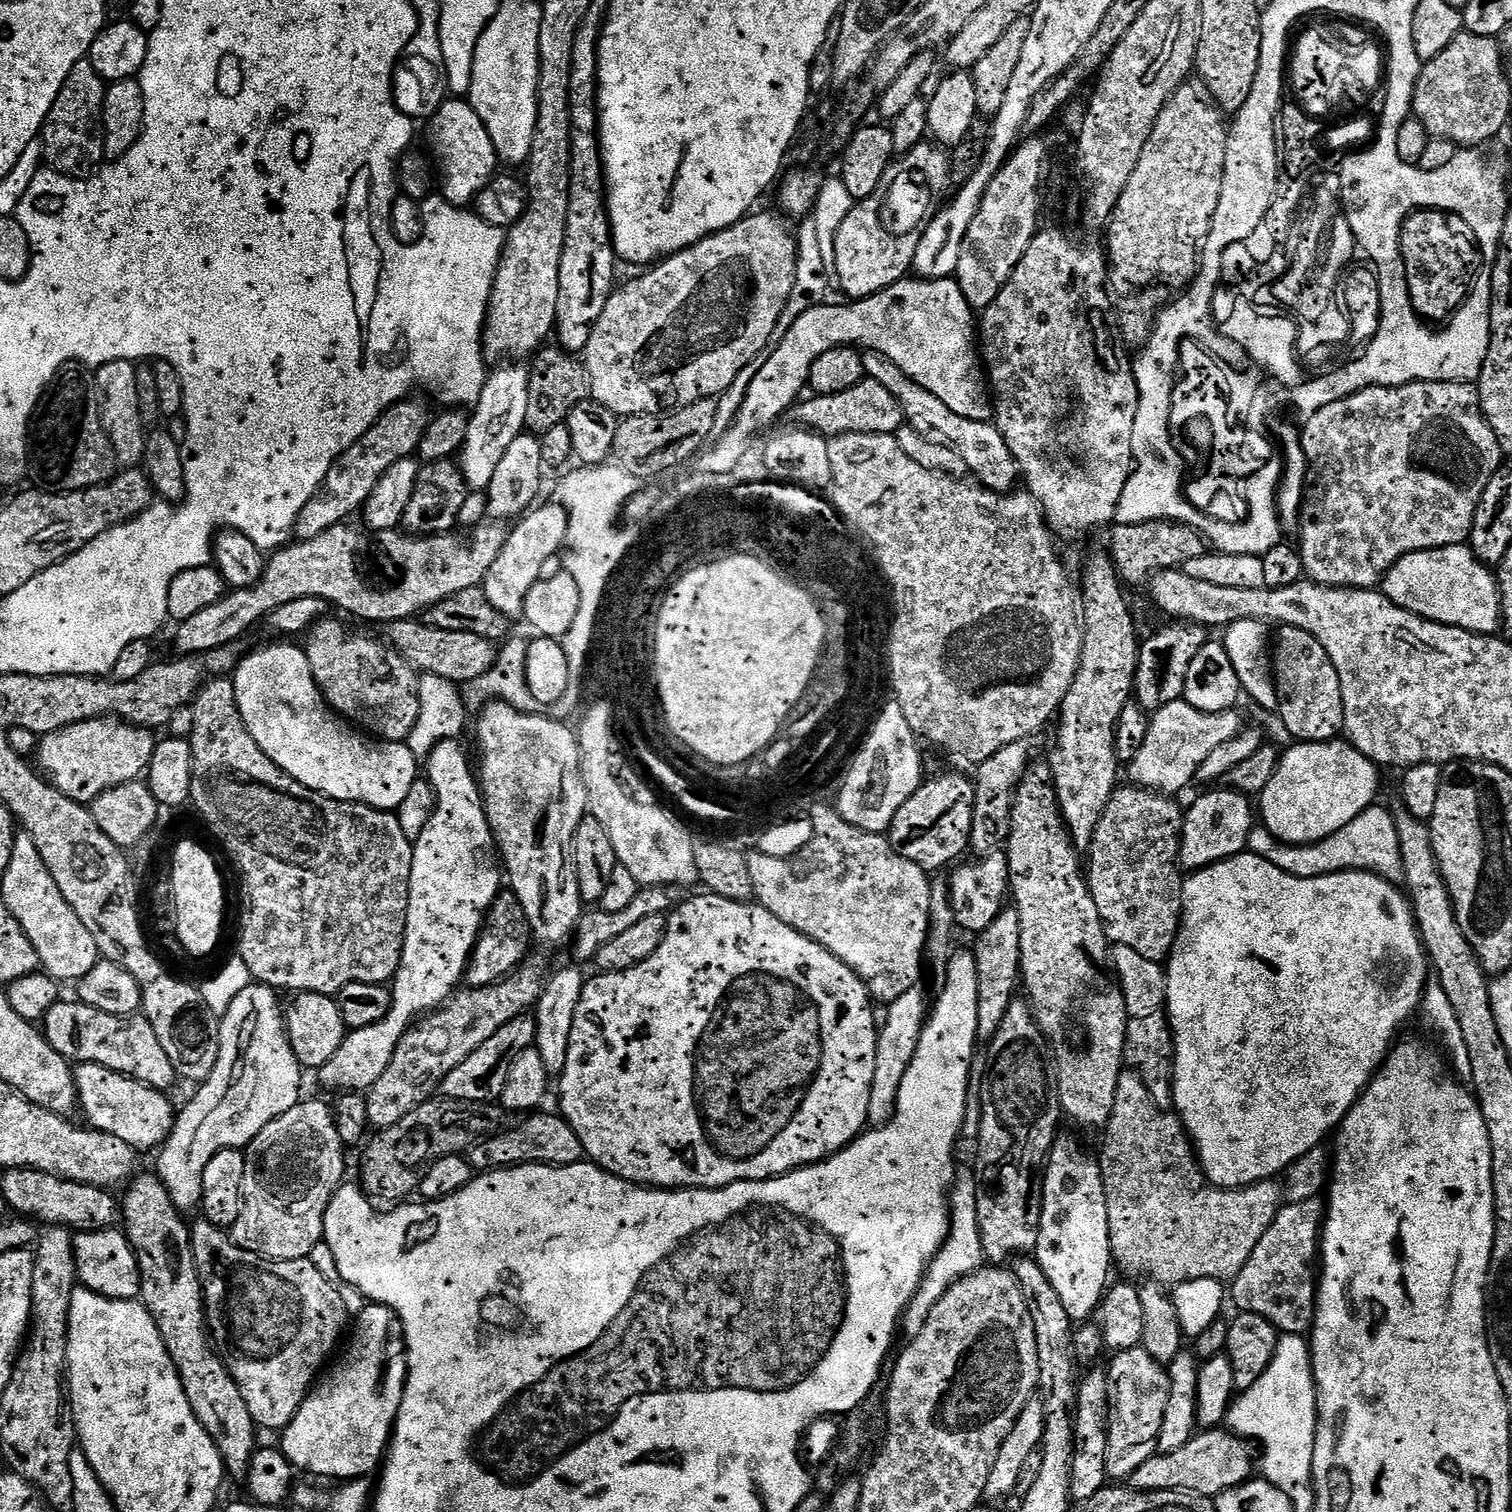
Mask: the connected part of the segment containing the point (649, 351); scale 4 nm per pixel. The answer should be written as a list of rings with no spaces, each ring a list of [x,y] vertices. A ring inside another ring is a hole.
[[[753,211],[751,214],[745,215],[743,218],[737,219],[740,220],[737,224],[732,224],[729,228],[724,228],[721,232],[716,232],[713,236],[705,235],[698,243],[694,246],[690,246],[686,250],[682,250],[681,252],[676,252],[673,256],[667,257],[655,266],[649,267],[647,269],[648,272],[645,276],[640,276],[637,280],[632,280],[629,284],[624,284],[615,289],[613,291],[611,298],[606,302],[606,306],[602,310],[602,314],[598,318],[598,322],[592,328],[592,337],[588,340],[588,347],[586,349],[586,357],[588,356],[588,360],[586,359],[586,371],[587,371],[587,383],[590,385],[590,396],[591,399],[596,400],[602,406],[606,406],[610,409],[610,411],[616,413],[617,417],[627,418],[630,416],[641,416],[642,414],[654,414],[655,412],[661,410],[671,410],[674,408],[679,408],[682,404],[693,404],[694,402],[698,402],[699,400],[706,400],[709,398],[719,397],[719,392],[724,392],[728,387],[731,386],[732,383],[736,380],[736,375],[740,372],[740,367],[743,364],[748,364],[752,359],[755,358],[756,355],[759,354],[760,351],[763,350],[764,347],[767,349],[769,347],[768,339],[771,337],[775,337],[777,335],[776,328],[779,326],[779,318],[783,313],[785,306],[787,306],[788,299],[791,298],[792,289],[795,286],[795,268],[796,268],[796,242],[794,239],[794,228],[793,225],[790,226],[787,224],[789,221],[785,219],[783,215],[775,216],[772,212],[756,212]]]

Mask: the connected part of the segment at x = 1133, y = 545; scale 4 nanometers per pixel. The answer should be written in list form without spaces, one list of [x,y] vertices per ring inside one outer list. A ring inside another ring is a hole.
[[[1156,520],[1144,523],[1117,525],[1112,534],[1112,552],[1110,558],[1116,566],[1118,578],[1125,584],[1136,584],[1144,581],[1155,571],[1164,571],[1167,568],[1177,568],[1187,564],[1204,554],[1203,537],[1191,526],[1175,521]]]

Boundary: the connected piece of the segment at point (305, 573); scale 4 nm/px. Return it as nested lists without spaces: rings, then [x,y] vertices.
[[[496,522],[475,525],[468,541],[457,534],[409,536],[400,530],[359,532],[348,527],[347,523],[336,524],[318,538],[273,551],[255,585],[229,591],[214,606],[198,610],[194,618],[177,627],[177,653],[195,656],[237,643],[243,632],[259,620],[267,621],[272,612],[295,599],[324,599],[360,620],[407,620],[450,598],[450,594],[458,594],[458,590],[483,585],[509,535]]]

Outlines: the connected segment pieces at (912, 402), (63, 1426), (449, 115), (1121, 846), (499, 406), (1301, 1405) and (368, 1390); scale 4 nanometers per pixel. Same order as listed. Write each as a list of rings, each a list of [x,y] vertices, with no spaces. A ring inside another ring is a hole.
[[[865,351],[864,375],[876,380],[890,390],[890,394],[900,404],[905,421],[923,436],[931,437],[955,450],[965,459],[969,473],[983,487],[991,488],[993,492],[1005,492],[1013,487],[1018,480],[1018,465],[1012,457],[1012,449],[1004,439],[1004,433],[999,427],[987,424],[984,420],[974,420],[971,415],[960,416],[954,410],[934,396],[928,389],[916,384],[898,365],[885,359],[873,351]]]
[[[48,1226],[39,1233],[32,1270],[31,1332],[15,1361],[12,1381],[2,1393],[8,1399],[4,1440],[20,1455],[23,1477],[46,1490],[53,1505],[69,1503],[73,1495],[68,1459],[78,1440],[76,1425],[66,1411],[68,1315],[72,1291],[78,1286],[73,1237],[68,1226]]]
[[[464,98],[445,99],[444,105],[431,117],[432,148],[440,163],[444,179],[442,196],[449,204],[468,206],[484,188],[491,185],[498,169],[498,153],[476,107]],[[456,99],[456,100],[452,100]]]
[[[1124,786],[1117,787],[1116,791],[1113,792],[1110,802],[1104,808],[1102,818],[1098,822],[1096,832],[1092,836],[1092,842],[1090,845],[1090,851],[1086,856],[1086,879],[1088,882],[1088,893],[1094,898],[1094,906],[1098,910],[1100,919],[1104,921],[1104,933],[1108,935],[1109,941],[1113,945],[1121,944],[1124,948],[1129,948],[1129,953],[1141,956],[1144,960],[1150,960],[1153,962],[1164,962],[1167,961],[1171,951],[1176,946],[1176,933],[1180,930],[1180,897],[1179,895],[1173,894],[1168,896],[1168,891],[1171,890],[1172,884],[1168,881],[1167,872],[1171,870],[1172,863],[1177,863],[1180,854],[1180,831],[1184,829],[1184,812],[1182,808],[1179,808],[1175,804],[1175,799],[1169,798],[1167,795],[1159,792],[1153,792],[1149,789],[1142,788],[1139,786]]]
[[[510,366],[498,369],[484,382],[479,402],[469,417],[465,440],[458,453],[462,472],[472,490],[483,491],[492,481],[494,470],[517,437],[527,427],[529,408],[529,378],[527,367]]]
[[[1304,1336],[1279,1337],[1270,1366],[1252,1388],[1235,1397],[1227,1412],[1226,1424],[1237,1437],[1257,1440],[1264,1447],[1263,1479],[1281,1492],[1288,1489],[1288,1484],[1300,1484],[1304,1476],[1312,1476],[1316,1380],[1312,1377],[1310,1344]]]
[[[368,1302],[360,1313],[355,1314],[350,1335],[326,1375],[313,1387],[293,1420],[283,1429],[282,1451],[297,1469],[305,1468],[316,1476],[337,1476],[340,1482],[367,1477],[381,1467],[389,1447],[396,1415],[402,1402],[404,1381],[408,1379],[408,1353],[406,1351],[406,1324],[395,1307],[379,1302]]]

